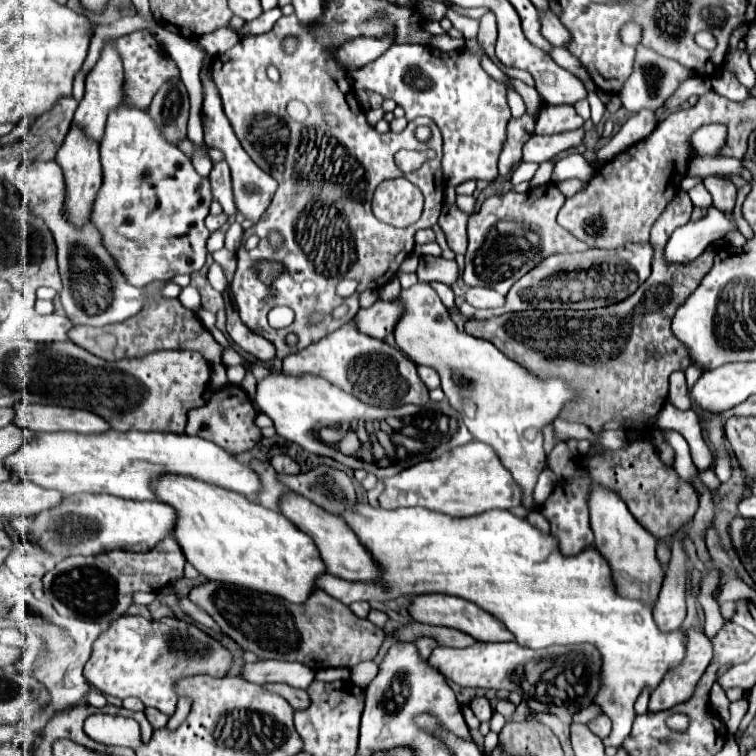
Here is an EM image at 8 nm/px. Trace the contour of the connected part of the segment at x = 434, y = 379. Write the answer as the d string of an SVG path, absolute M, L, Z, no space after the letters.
M419 367L419 377L427 385L427 389L437 389L439 387L439 375L431 367Z

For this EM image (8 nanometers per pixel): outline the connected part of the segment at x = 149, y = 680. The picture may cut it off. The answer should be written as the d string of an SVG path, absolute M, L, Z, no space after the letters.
M123 615L93 645L93 657L87 661L83 677L103 695L137 697L145 707L155 707L171 717L179 699L175 691L179 679L193 675L225 677L231 665L233 657L225 645L185 619L163 617L151 621L139 615Z

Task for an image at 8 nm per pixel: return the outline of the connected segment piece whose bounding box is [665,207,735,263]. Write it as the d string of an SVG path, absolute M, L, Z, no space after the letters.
M711 207L703 219L689 221L671 235L671 241L665 245L665 259L673 263L689 263L731 231L735 231L735 223L725 213Z

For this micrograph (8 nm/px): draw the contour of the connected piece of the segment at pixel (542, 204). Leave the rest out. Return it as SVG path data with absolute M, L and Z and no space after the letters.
M555 183L533 187L529 193L509 191L503 197L489 197L481 209L469 217L469 247L465 253L463 281L469 287L487 287L501 295L507 295L511 285L521 279L537 261L553 253L585 251L587 245L577 241L569 231L557 225L555 217L565 203L563 193Z

